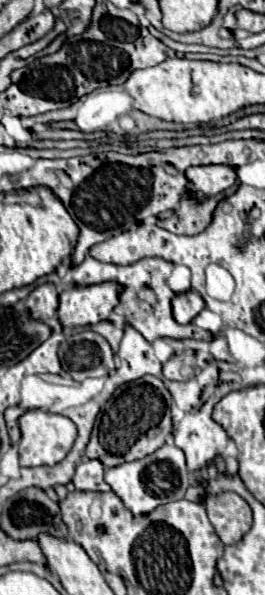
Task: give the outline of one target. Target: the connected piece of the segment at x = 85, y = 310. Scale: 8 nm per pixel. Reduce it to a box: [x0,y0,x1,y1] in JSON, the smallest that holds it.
[58,282,122,328]

